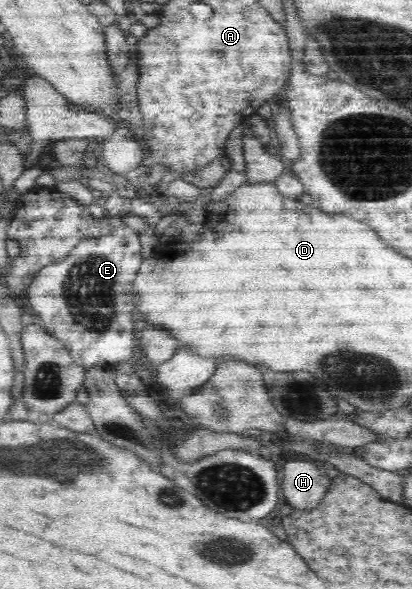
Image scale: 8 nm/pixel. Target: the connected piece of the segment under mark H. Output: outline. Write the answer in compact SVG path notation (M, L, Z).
M287 459L281 487L291 507L315 507L329 489L331 479L311 459Z

